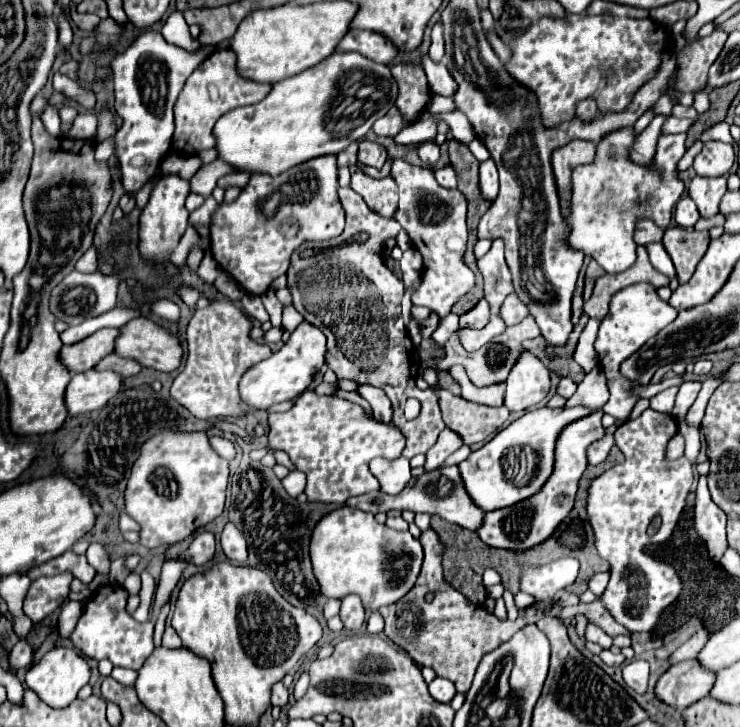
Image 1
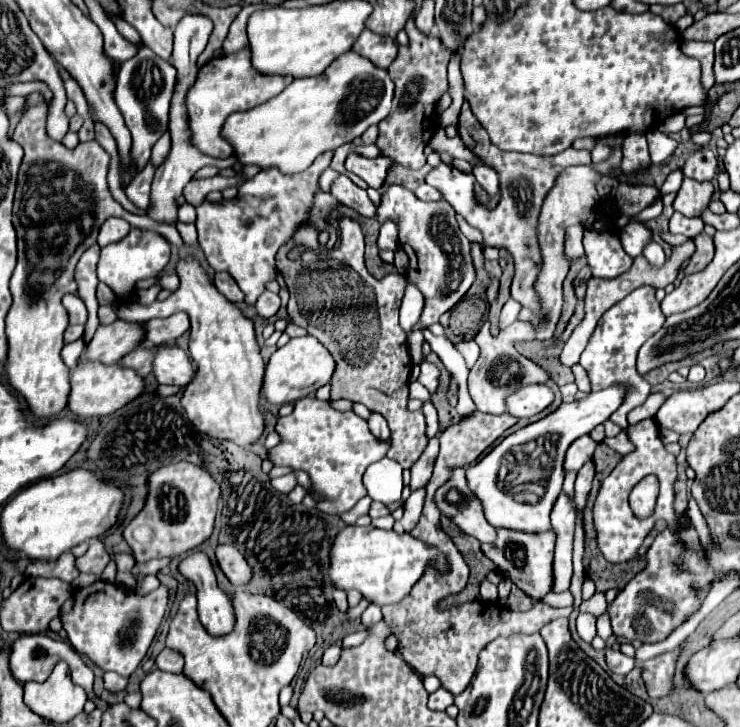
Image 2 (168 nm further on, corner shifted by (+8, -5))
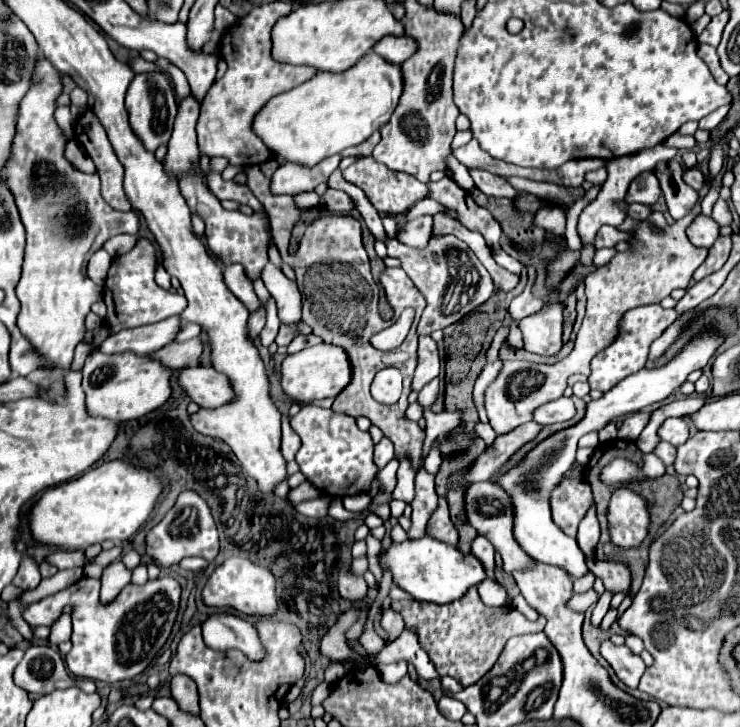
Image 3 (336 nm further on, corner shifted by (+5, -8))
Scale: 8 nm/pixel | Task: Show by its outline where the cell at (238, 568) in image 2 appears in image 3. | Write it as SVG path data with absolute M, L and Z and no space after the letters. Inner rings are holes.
M227 558L215 572L209 576L201 600L209 608L239 612L247 618L271 618L277 612L275 596L275 578L267 568L255 566L245 558Z

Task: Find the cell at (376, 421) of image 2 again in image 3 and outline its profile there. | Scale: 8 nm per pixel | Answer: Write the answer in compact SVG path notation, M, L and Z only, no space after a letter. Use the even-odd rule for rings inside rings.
M383 438L377 446L375 446L375 456L373 456L373 462L375 466L381 470L383 466L387 466L387 462L393 460L393 446L389 442L389 438Z

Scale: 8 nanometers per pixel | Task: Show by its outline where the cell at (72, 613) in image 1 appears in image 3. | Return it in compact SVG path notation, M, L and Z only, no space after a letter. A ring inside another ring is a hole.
M29 646L15 668L15 684L31 694L49 694L69 688L73 678L67 672L63 656L49 646Z

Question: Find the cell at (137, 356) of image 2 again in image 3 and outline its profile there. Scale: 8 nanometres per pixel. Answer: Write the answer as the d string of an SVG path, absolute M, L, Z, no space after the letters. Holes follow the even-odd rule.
M191 338L187 342L171 342L163 350L157 350L153 358L159 358L165 366L171 366L173 370L183 370L187 366L195 366L199 362L201 352L203 352L203 340Z

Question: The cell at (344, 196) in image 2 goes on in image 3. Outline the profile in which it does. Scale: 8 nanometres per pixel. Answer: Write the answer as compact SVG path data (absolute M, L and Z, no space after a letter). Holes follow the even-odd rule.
M331 188L321 196L321 206L329 212L341 212L341 214L349 214L353 210L351 198L345 192Z

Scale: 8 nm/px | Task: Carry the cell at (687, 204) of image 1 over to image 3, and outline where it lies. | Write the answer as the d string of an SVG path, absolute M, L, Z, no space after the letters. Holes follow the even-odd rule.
M699 216L689 228L687 228L687 236L691 240L693 246L699 248L711 248L715 244L715 240L719 238L719 224L709 218L709 216Z

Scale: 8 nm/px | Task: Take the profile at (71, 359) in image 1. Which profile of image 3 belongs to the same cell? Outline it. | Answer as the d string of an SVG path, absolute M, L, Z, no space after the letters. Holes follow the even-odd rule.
M171 316L163 322L151 326L139 326L131 330L121 330L101 342L99 350L103 354L119 354L119 350L135 350L137 354L153 354L163 346L171 344L179 334L183 322L179 316Z

